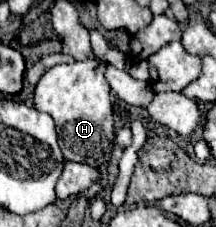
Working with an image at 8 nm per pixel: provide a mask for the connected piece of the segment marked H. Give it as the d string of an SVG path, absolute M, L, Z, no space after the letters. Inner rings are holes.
M98 57L56 65L48 69L34 87L34 107L48 113L58 131L64 159L102 167L110 161L114 149L114 107L110 85L104 79L106 63Z

